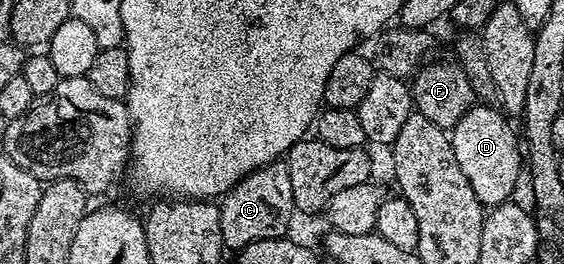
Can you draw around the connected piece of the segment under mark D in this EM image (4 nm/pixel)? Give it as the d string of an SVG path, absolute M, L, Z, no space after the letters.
M481 102L469 108L451 129L455 158L463 174L467 174L467 182L471 182L471 190L475 190L482 206L506 203L517 188L517 179L523 176L523 148L518 133L517 136L513 133L508 122L504 111Z

